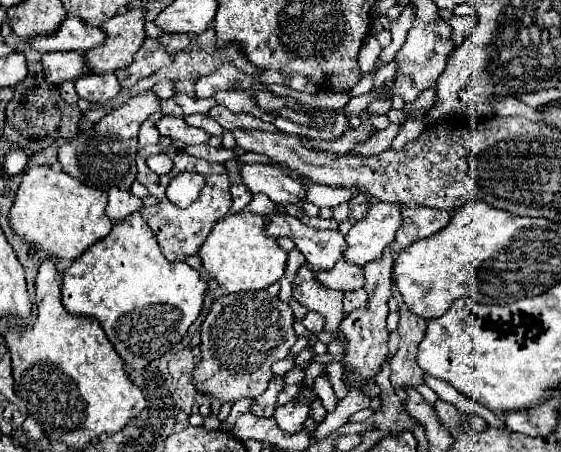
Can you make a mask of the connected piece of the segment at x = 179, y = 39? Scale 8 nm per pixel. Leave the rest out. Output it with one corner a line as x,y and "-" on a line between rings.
164,32
158,40
160,40
160,44
164,46
164,50
166,50
166,52
174,54
174,52
184,50
184,48
188,46
190,36
186,36
186,34
168,34
168,32

